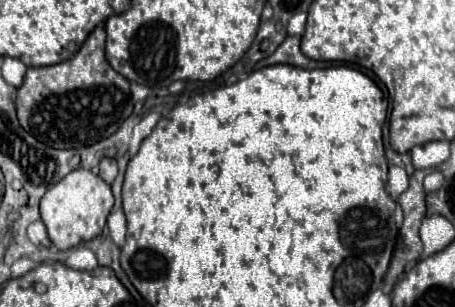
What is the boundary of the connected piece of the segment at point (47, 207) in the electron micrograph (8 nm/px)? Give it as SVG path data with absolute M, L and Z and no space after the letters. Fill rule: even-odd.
M76 168L42 196L40 214L42 214L42 222L48 228L50 242L58 250L68 250L72 246L78 246L80 240L88 242L96 238L106 226L106 218L112 206L114 206L114 196L112 196L110 186L94 172Z

